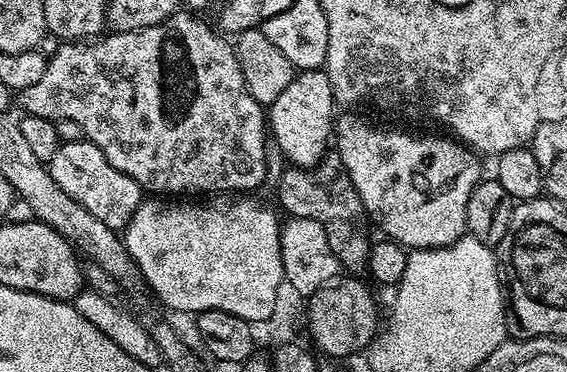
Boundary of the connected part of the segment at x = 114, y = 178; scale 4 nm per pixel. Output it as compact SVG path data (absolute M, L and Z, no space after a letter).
M86 139L62 142L57 155L53 155L49 163L49 170L61 191L65 191L66 195L71 196L81 207L85 207L89 214L95 215L116 231L127 228L131 216L145 197L144 190L137 182L129 179L129 175L117 171L117 167L113 167L105 159L102 151Z

